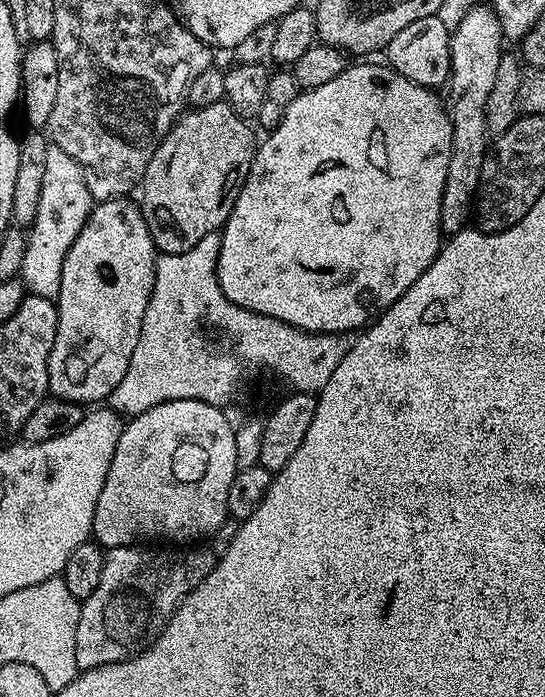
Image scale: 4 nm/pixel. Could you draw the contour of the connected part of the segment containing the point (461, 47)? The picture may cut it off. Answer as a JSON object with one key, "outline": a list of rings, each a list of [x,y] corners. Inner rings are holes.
{"outline":[[[488,6],[473,7],[458,22],[456,28],[451,29],[451,33],[452,75],[448,77],[446,85],[446,107],[452,123],[452,149],[440,211],[440,231],[444,234],[465,231],[474,216],[474,201],[476,189],[480,186],[482,162],[490,147],[484,107],[490,98],[490,90],[494,90],[494,74],[502,55],[500,40],[505,39],[500,19]]]}

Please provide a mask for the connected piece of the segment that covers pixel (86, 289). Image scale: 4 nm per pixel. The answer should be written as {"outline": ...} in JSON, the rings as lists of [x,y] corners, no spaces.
{"outline":[[[135,199],[101,200],[93,207],[88,219],[84,221],[78,238],[74,238],[74,246],[70,246],[70,250],[66,254],[66,262],[62,266],[62,286],[58,297],[58,330],[48,359],[48,390],[53,397],[72,400],[75,404],[88,406],[91,400],[107,401],[111,397],[112,391],[118,386],[118,382],[122,382],[122,374],[126,374],[126,366],[130,366],[134,346],[138,346],[138,334],[142,334],[142,318],[146,314],[146,306],[150,302],[150,294],[154,290],[157,255],[156,244],[150,238],[150,230],[142,218],[140,205]]]}

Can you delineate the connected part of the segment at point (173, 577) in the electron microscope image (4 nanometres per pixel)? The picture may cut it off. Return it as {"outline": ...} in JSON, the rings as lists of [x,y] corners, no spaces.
{"outline":[[[129,546],[126,548],[109,548],[104,557],[102,566],[102,578],[98,582],[98,590],[90,594],[90,598],[82,601],[80,606],[80,617],[78,618],[78,630],[76,631],[76,662],[81,669],[97,668],[103,664],[116,664],[119,660],[126,660],[136,655],[149,642],[156,639],[163,632],[168,624],[168,619],[176,613],[176,607],[179,606],[181,599],[188,595],[193,588],[198,587],[201,582],[208,577],[214,563],[214,556],[208,552],[171,552],[168,546],[152,546],[156,548],[140,548],[141,546]]]}

